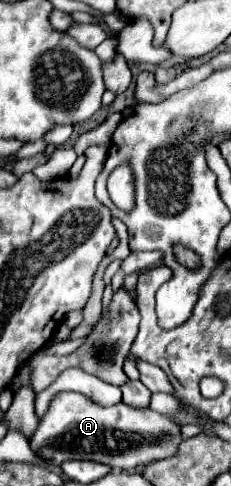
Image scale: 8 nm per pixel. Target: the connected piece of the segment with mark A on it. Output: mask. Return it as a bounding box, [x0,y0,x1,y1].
[30,393,184,469]

